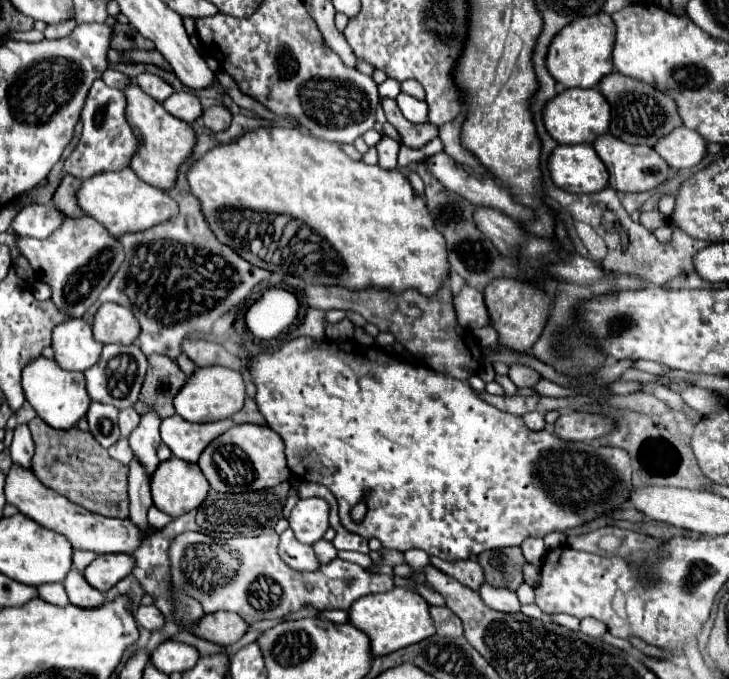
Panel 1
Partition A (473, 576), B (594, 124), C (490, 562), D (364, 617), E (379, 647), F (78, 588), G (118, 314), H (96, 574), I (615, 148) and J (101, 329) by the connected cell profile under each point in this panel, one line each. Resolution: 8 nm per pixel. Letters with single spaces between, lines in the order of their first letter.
A
B
C
D E
F
G J
H
I

